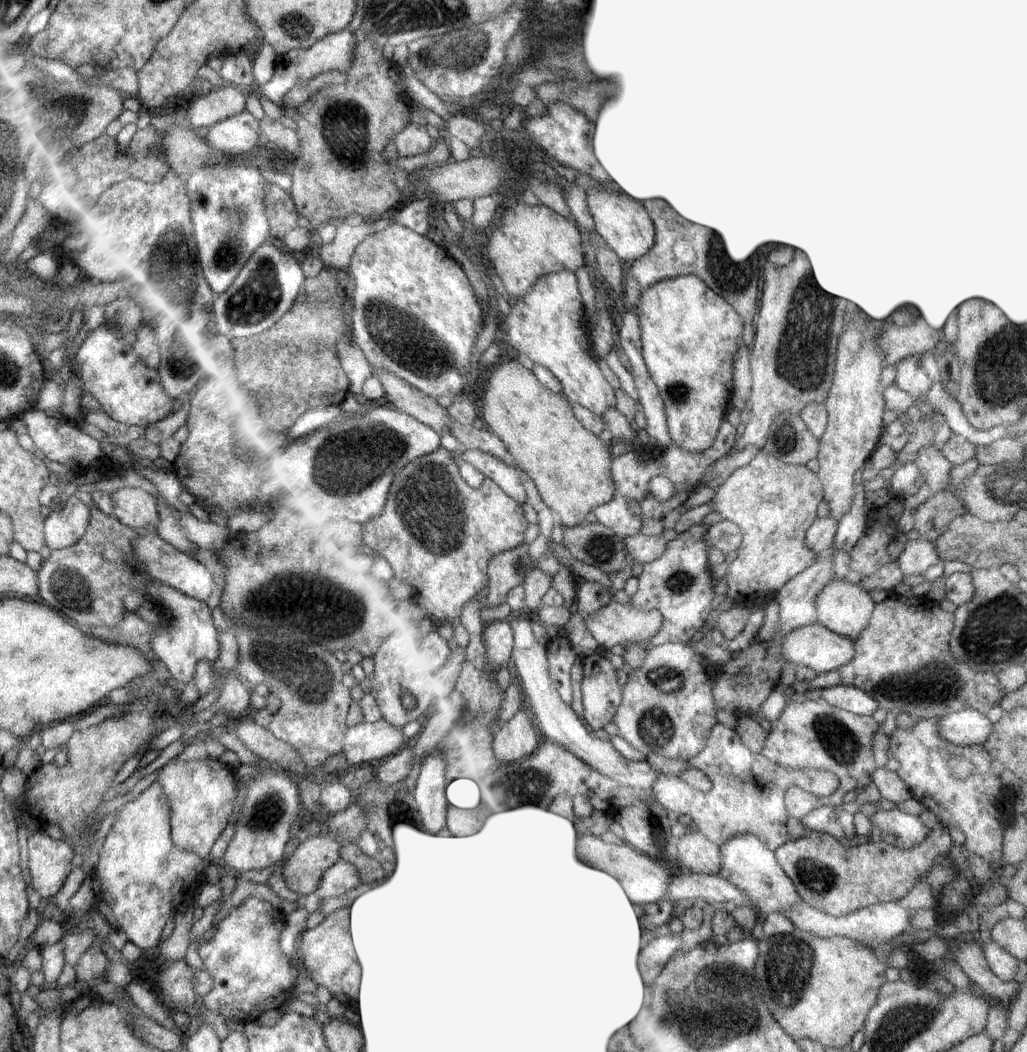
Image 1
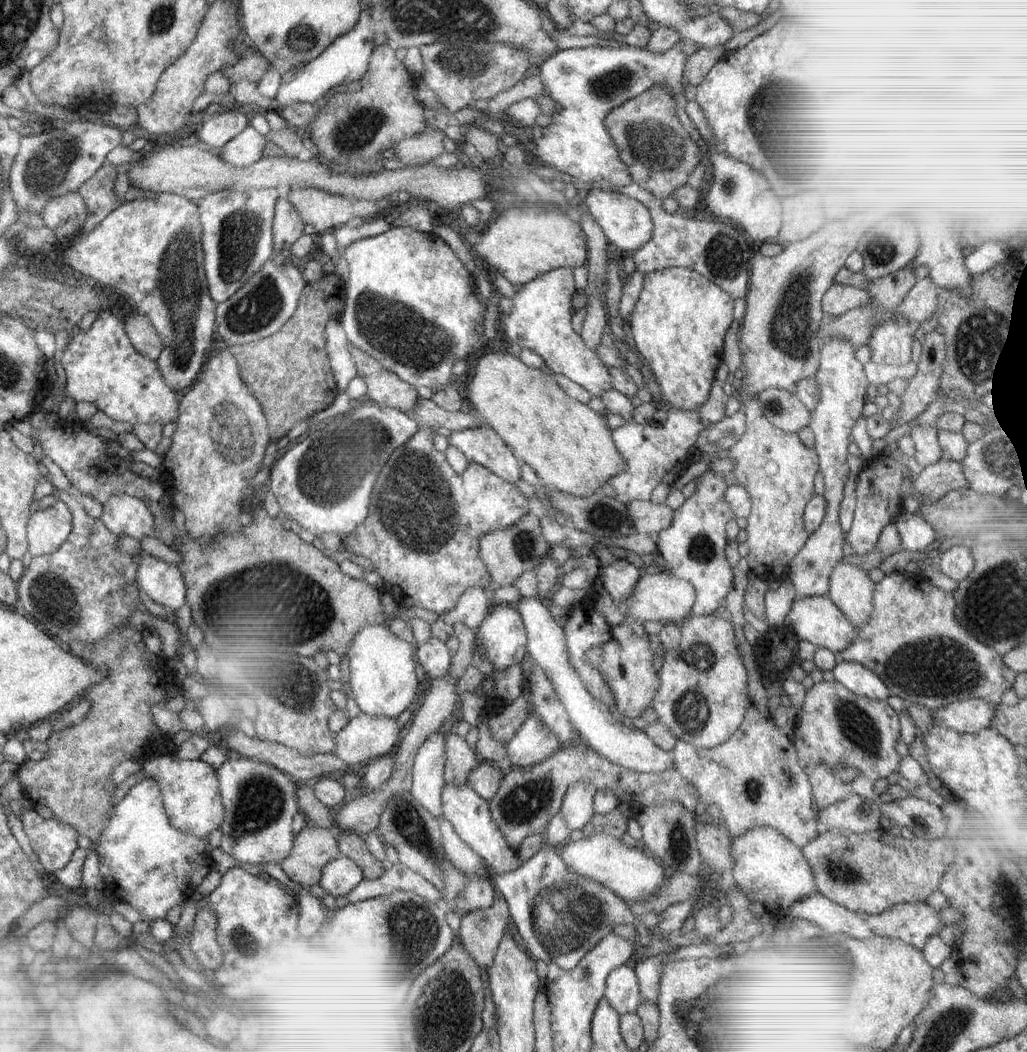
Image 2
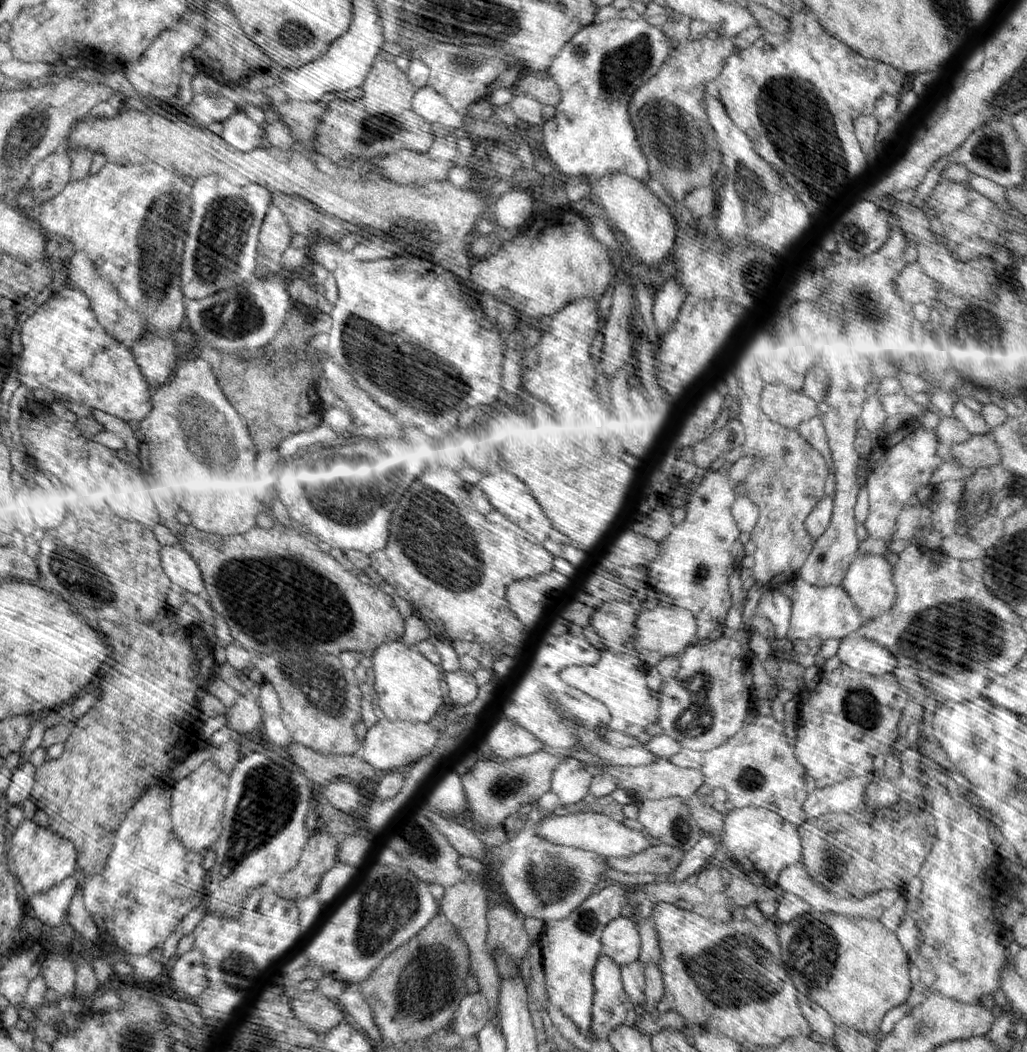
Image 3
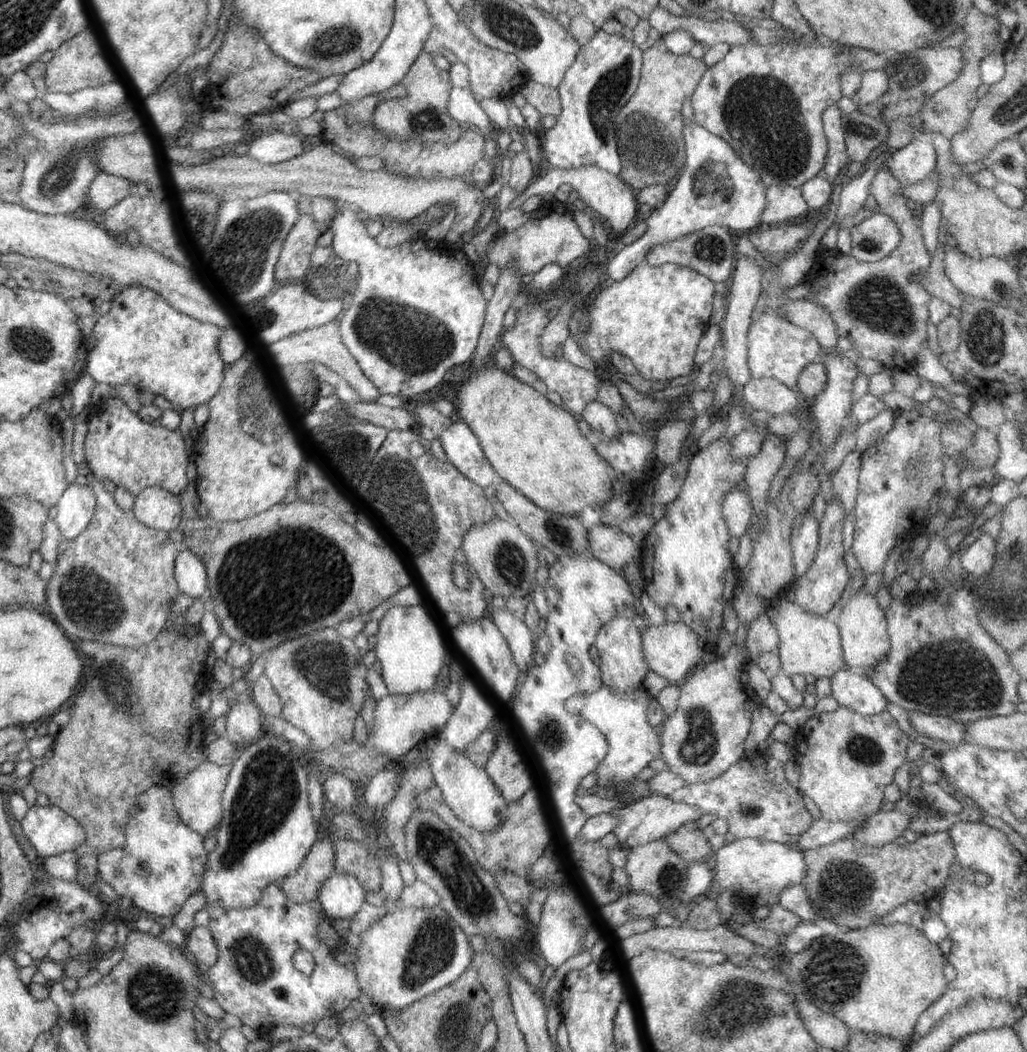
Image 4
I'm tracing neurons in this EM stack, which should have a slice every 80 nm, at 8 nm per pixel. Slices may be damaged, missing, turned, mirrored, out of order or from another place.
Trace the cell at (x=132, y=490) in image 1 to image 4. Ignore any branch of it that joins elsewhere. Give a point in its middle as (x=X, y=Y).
(x=156, y=508)

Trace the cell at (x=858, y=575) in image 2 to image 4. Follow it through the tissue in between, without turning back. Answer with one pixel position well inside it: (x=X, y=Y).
(x=865, y=639)

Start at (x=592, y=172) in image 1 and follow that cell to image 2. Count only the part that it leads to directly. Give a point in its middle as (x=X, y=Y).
(x=586, y=83)

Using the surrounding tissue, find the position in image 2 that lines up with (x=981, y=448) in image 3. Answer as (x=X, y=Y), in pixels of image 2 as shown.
(x=959, y=473)

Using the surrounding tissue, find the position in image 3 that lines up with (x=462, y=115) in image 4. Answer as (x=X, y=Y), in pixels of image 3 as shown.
(x=433, y=117)

